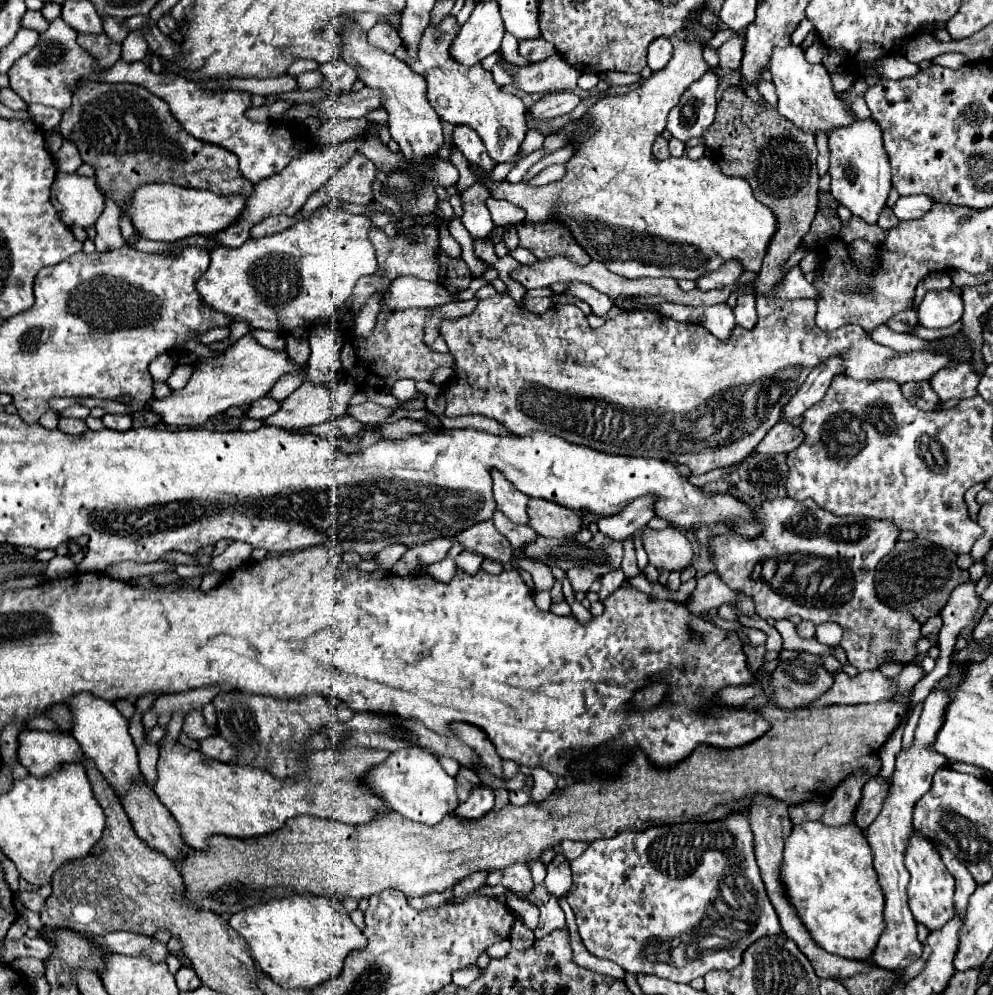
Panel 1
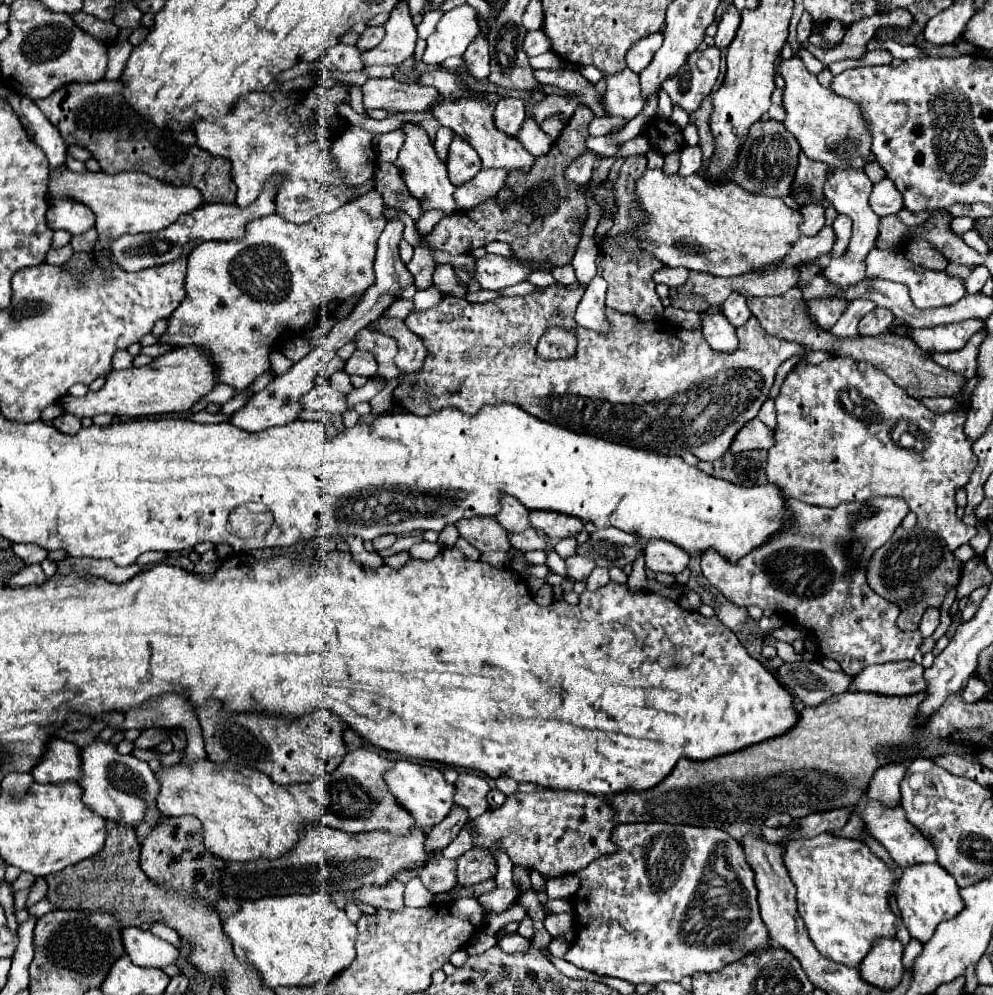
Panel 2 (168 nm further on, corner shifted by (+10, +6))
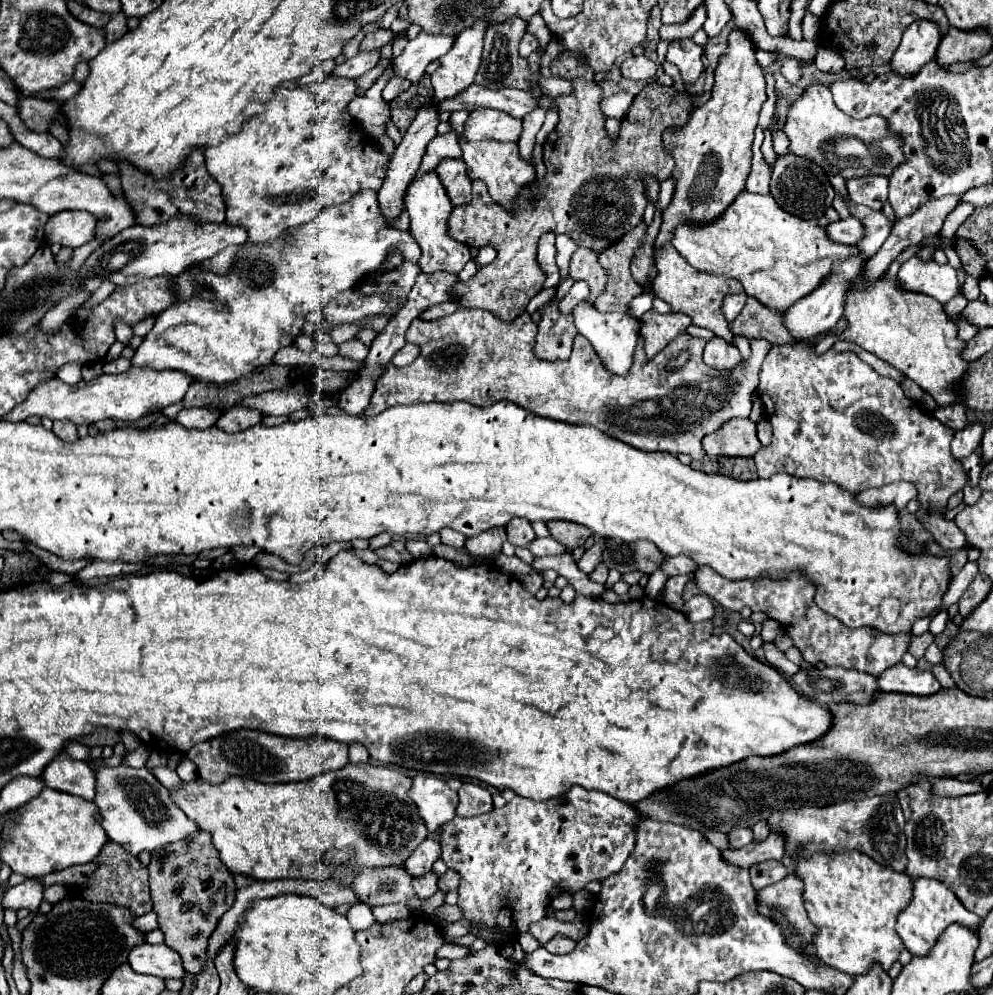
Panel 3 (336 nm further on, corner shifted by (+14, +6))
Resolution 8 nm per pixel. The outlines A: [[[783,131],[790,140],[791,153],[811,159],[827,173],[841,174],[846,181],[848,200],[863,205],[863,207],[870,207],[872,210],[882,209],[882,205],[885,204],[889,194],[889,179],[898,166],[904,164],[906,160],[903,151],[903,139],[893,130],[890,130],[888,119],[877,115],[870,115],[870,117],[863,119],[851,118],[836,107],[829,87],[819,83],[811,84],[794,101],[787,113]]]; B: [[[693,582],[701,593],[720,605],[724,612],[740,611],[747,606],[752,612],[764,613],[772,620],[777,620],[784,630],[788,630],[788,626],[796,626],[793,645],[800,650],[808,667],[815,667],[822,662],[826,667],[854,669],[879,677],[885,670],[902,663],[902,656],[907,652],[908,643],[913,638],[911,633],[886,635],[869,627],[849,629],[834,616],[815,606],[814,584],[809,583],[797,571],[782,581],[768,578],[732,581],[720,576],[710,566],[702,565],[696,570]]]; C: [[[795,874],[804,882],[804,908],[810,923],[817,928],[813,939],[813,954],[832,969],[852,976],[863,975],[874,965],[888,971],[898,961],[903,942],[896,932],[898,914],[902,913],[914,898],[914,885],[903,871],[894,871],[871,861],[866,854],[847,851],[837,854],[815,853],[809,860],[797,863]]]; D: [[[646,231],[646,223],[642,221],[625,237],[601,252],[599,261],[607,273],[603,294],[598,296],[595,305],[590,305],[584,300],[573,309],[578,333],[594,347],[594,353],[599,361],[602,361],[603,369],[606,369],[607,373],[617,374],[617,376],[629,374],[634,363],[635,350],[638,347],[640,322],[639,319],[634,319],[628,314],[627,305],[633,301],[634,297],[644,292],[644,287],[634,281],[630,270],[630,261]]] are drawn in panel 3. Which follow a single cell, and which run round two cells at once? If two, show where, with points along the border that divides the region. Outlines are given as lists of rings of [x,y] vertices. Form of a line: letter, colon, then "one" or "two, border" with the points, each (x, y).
A: two, border (889, 178), (873, 174), (869, 176), (847, 177), (845, 179)
B: one
C: one
D: two, border (594, 306), (600, 311), (619, 311), (627, 314)

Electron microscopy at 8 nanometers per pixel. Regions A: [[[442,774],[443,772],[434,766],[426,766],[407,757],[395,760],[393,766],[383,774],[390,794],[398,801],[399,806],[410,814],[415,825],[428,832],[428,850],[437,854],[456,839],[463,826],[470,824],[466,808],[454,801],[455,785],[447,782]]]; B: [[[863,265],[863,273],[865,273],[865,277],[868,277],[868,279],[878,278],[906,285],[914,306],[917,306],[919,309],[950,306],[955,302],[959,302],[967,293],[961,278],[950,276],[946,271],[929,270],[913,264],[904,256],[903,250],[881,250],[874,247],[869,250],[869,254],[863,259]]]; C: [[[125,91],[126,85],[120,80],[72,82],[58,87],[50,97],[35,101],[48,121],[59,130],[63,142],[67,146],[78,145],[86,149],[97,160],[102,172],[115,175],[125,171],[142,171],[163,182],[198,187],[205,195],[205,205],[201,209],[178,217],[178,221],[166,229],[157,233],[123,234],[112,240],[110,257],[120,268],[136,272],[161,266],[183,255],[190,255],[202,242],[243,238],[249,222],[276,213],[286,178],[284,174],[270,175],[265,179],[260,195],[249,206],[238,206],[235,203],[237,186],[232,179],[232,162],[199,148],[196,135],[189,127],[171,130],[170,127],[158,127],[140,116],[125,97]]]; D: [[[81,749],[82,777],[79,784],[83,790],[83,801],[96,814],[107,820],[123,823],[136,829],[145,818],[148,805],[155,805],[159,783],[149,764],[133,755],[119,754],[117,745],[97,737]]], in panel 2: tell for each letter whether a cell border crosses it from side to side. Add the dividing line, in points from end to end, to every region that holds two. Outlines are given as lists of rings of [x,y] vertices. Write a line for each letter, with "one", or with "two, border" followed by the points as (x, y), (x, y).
A: two, border (454, 802), (447, 814), (427, 831)
B: one
C: two, border (205, 203), (220, 202), (234, 203)
D: one

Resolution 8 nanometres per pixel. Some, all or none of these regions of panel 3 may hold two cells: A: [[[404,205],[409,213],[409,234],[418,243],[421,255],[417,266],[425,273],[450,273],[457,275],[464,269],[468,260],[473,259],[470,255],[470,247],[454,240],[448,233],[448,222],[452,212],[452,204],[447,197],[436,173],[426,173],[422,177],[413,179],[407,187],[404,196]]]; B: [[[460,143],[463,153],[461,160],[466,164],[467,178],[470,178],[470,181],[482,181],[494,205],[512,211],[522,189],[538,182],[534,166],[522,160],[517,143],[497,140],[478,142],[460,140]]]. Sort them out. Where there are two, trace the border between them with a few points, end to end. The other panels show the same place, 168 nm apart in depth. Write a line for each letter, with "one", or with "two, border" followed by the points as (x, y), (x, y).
A: one
B: one

